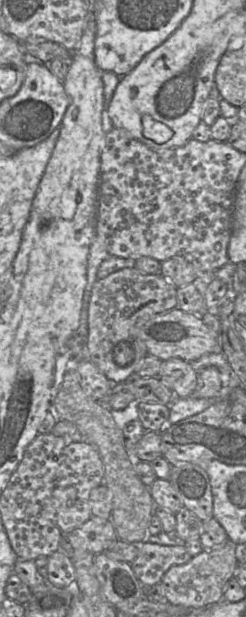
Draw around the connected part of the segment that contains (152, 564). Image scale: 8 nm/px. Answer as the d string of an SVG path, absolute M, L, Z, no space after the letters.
M150 542L133 544L138 547L138 554L130 565L144 586L159 584L170 567L183 565L191 558L183 545L162 546Z

